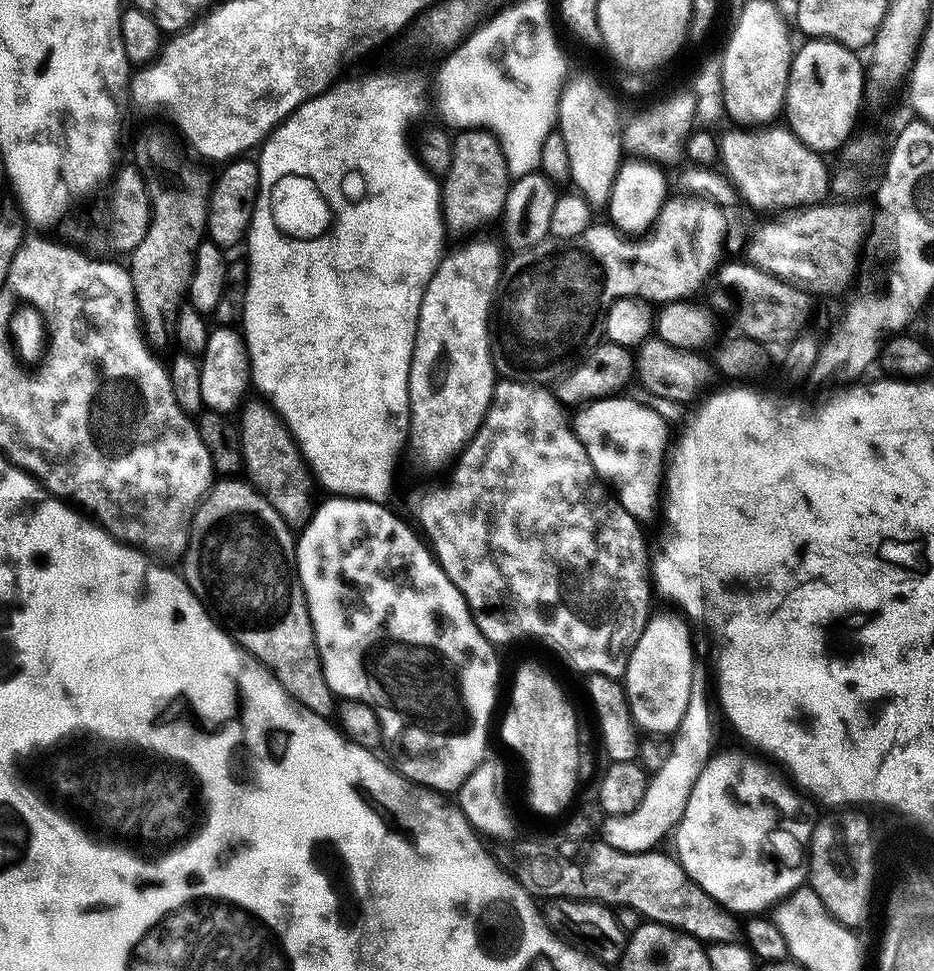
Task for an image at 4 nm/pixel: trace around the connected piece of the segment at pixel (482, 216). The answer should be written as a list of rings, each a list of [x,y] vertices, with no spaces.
[[[469,128],[459,133],[452,145],[452,169],[442,180],[442,207],[446,213],[446,228],[452,232],[472,232],[492,219],[499,217],[504,211],[506,194],[510,183],[507,160],[503,154],[499,138],[486,128]]]

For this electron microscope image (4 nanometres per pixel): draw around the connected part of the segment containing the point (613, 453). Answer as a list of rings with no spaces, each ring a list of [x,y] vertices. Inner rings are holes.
[[[617,394],[605,400],[593,400],[583,405],[577,411],[580,413],[571,417],[570,423],[578,442],[586,446],[597,477],[610,485],[620,505],[635,520],[647,522],[655,512],[657,515],[662,500],[662,477],[670,448],[668,424],[654,409],[626,397]]]

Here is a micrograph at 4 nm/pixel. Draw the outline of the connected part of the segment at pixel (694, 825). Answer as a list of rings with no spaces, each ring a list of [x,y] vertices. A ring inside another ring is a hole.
[[[717,751],[694,784],[694,790],[686,802],[686,810],[674,829],[674,855],[688,877],[733,914],[767,913],[764,912],[767,908],[775,909],[792,892],[805,887],[810,876],[814,820],[808,817],[804,809],[805,797],[791,783],[783,784],[763,764],[763,759],[752,756],[743,756],[740,752]]]

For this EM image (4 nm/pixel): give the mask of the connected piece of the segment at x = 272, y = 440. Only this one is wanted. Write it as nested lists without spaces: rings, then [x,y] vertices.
[[[249,399],[238,412],[240,449],[244,455],[243,471],[252,487],[257,488],[268,499],[274,510],[278,510],[288,527],[299,530],[307,524],[314,511],[314,480],[306,467],[304,457],[300,454],[300,447],[296,445],[296,439],[284,424],[284,419],[270,403],[257,399]]]

